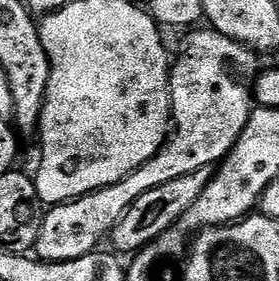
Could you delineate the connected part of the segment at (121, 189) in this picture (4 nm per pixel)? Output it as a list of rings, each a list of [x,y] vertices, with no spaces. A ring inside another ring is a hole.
[[[208,26],[190,31],[185,40],[181,57],[174,59],[169,74],[171,97],[171,135],[164,146],[139,170],[127,174],[110,188],[80,196],[65,204],[50,207],[41,223],[36,259],[46,264],[58,264],[75,258],[83,258],[94,251],[101,239],[108,237],[123,218],[123,214],[147,190],[163,186],[183,174],[195,170],[213,168],[239,142],[247,122],[255,111],[255,97],[250,85],[237,77],[237,72],[249,72],[259,60],[258,53],[244,44],[235,42]]]

